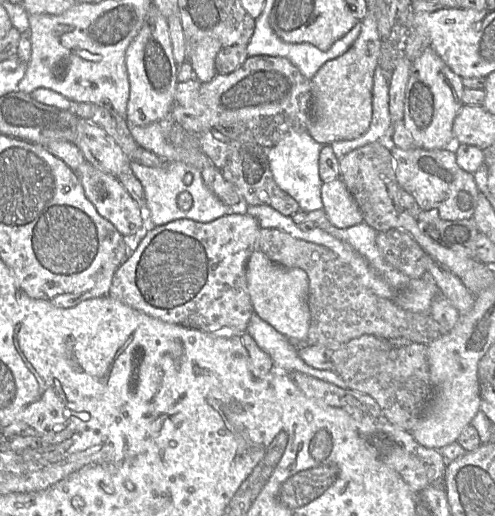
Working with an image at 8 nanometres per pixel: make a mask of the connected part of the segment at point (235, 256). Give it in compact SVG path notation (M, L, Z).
M232 213L208 223L178 219L160 226L147 225L143 239L116 270L107 296L167 323L214 333L242 335L254 314L248 291L246 268L261 227L248 213Z

